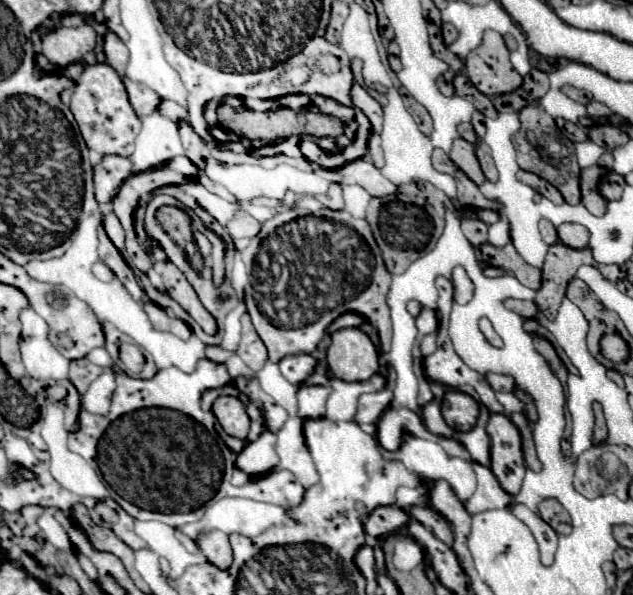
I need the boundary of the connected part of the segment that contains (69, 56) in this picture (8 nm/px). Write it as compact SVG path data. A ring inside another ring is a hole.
M89 23L79 27L57 27L43 37L43 55L61 67L67 67L93 51L95 37L97 33Z

